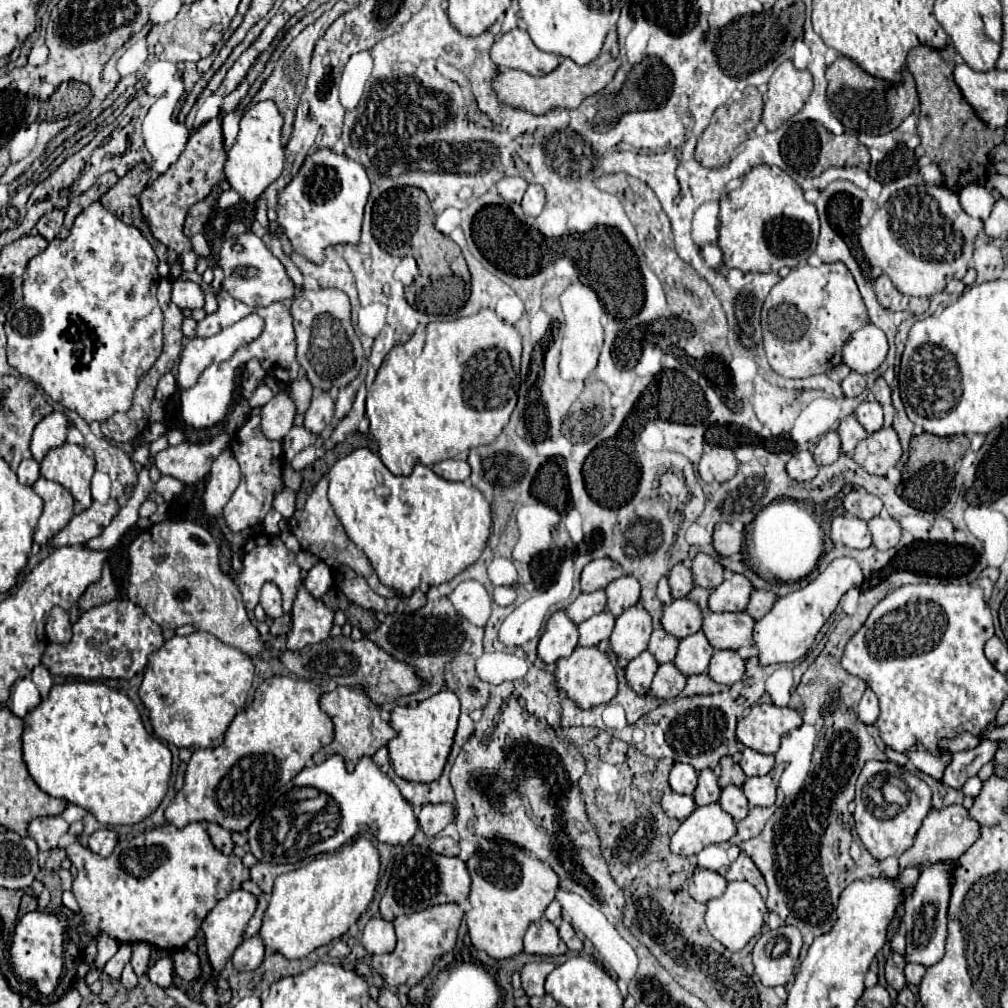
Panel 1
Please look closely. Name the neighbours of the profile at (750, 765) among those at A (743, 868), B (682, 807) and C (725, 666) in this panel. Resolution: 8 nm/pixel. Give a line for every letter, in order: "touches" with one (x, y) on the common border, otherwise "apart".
A: apart
B: apart
C: apart

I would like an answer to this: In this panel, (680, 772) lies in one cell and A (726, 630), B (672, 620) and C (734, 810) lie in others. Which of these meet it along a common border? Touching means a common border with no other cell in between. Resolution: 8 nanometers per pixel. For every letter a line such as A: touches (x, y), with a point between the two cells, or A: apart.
A: apart
B: apart
C: apart

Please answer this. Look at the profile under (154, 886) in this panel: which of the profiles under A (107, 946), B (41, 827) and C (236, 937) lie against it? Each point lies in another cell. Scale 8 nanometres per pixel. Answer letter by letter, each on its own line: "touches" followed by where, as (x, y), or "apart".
A: touches (108, 934)
B: apart
C: touches (216, 903)

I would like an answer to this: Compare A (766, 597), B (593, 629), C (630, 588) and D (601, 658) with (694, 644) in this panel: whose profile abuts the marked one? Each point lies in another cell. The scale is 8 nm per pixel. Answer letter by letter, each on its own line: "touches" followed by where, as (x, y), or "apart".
A: apart
B: apart
C: apart
D: apart

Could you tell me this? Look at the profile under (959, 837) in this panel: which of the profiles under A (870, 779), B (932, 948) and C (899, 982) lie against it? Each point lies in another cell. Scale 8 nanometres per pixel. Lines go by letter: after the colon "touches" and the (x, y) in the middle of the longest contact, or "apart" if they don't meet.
A: touches (915, 834)
B: touches (937, 862)
C: apart

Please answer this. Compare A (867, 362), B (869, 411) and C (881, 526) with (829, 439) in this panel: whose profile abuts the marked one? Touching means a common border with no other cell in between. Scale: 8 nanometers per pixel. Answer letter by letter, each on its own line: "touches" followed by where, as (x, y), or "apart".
A: apart
B: apart
C: apart

